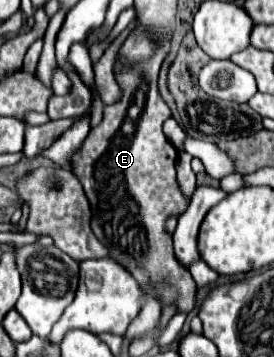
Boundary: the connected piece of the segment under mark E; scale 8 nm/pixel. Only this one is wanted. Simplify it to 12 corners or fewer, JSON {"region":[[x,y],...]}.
{"region":[[163,58],[115,76],[73,172],[91,230],[161,306],[197,286],[167,220],[189,198],[163,134]]}

